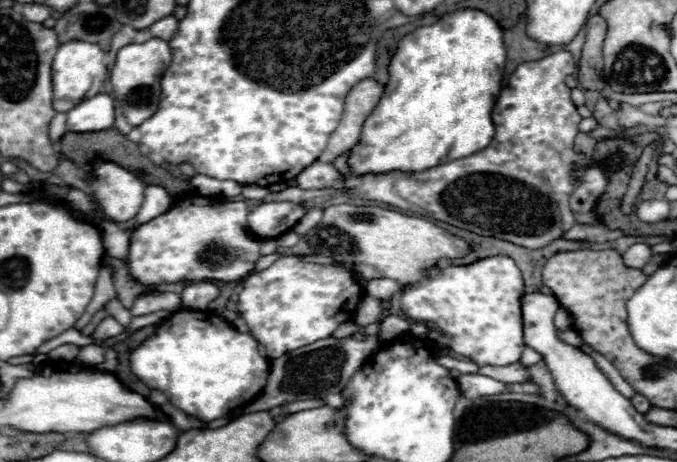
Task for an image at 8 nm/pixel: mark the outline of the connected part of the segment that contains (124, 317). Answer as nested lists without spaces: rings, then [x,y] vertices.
[[[110,299],[110,301],[106,303],[104,309],[106,309],[108,315],[112,315],[118,323],[122,323],[122,325],[130,325],[132,315],[130,315],[130,311],[128,311],[128,309],[118,301],[118,299]]]

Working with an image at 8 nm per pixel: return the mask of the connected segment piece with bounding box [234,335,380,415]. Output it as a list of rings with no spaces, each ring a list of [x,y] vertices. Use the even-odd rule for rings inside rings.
[[[372,335],[346,337],[346,339],[326,337],[312,345],[300,347],[292,353],[286,353],[270,363],[270,377],[268,377],[268,383],[266,383],[262,395],[256,401],[252,401],[250,405],[246,405],[244,409],[234,411],[234,415],[266,411],[266,409],[272,409],[272,407],[288,403],[288,401],[320,399],[328,393],[338,393],[348,383],[348,377],[352,377],[352,373],[356,369],[360,369],[360,365],[364,365],[364,361],[368,361],[368,357],[372,357],[372,353],[376,353],[378,347],[380,347],[380,341]]]

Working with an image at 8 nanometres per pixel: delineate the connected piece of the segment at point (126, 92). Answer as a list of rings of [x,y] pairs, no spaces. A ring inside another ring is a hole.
[[[150,39],[146,43],[130,43],[118,51],[110,81],[130,125],[140,125],[140,121],[146,121],[156,111],[156,101],[160,95],[160,75],[170,65],[170,59],[170,47],[166,41],[160,39]]]

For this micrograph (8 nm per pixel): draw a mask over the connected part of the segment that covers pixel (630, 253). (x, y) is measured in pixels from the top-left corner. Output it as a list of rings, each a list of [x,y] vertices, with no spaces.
[[[636,243],[636,245],[628,247],[626,253],[622,255],[624,265],[626,265],[626,267],[632,267],[632,269],[642,269],[642,267],[648,263],[650,257],[652,257],[652,251],[650,251],[650,247],[644,245],[644,243]]]

